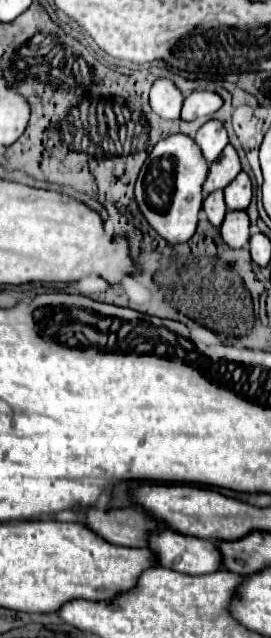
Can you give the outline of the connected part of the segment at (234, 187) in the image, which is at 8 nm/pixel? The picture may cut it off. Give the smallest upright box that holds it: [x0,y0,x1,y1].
[225,171,251,211]

